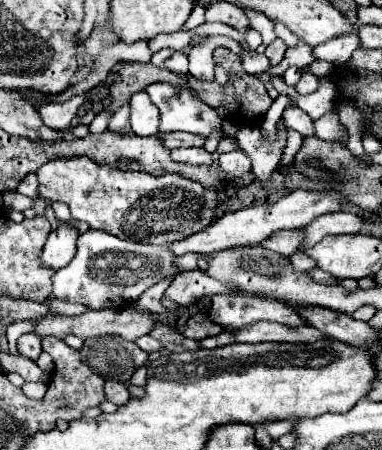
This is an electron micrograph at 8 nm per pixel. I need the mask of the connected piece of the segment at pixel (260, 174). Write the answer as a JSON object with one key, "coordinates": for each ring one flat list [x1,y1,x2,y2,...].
{"coordinates":[[283,118,277,122,275,140,265,140,263,136,259,136,257,126,241,126,235,138,239,140,239,146,249,154,253,174,259,180,269,180,271,172,279,166,281,154,287,144,287,128,283,124]]}

